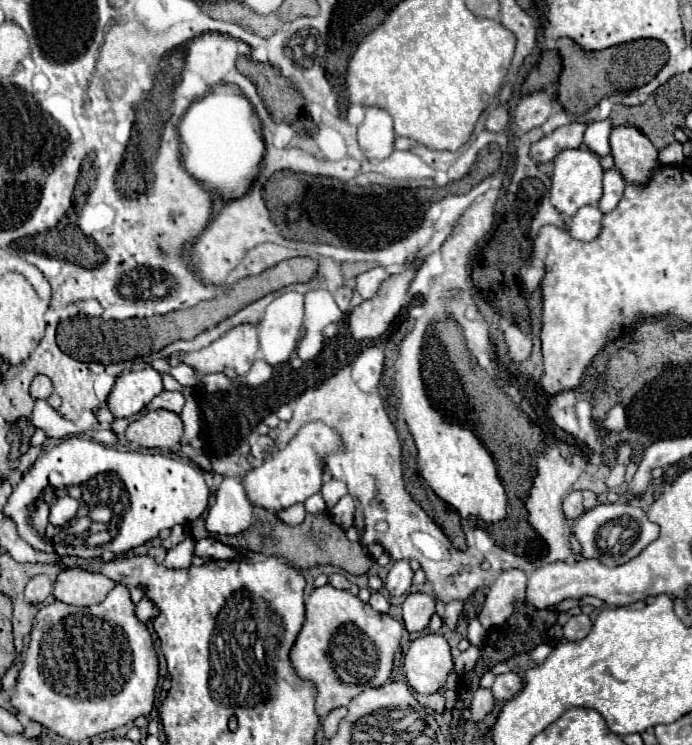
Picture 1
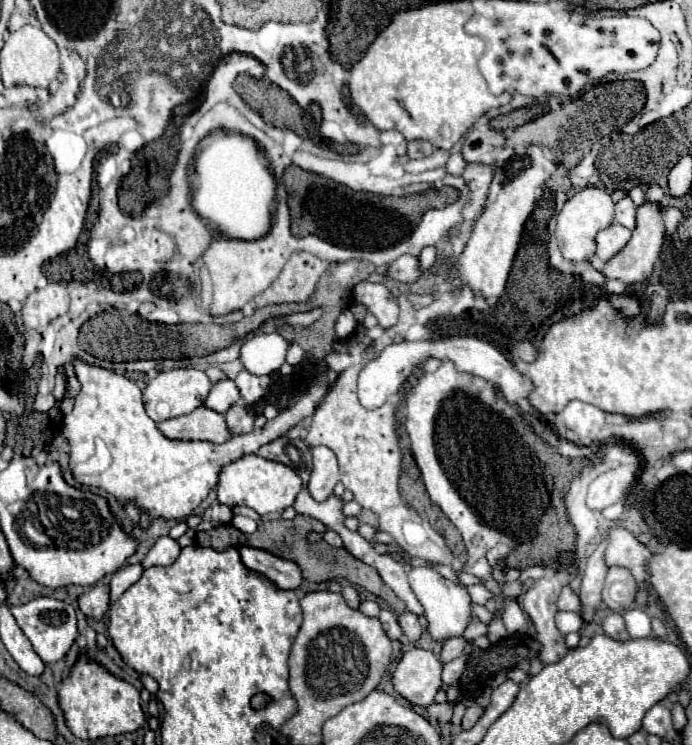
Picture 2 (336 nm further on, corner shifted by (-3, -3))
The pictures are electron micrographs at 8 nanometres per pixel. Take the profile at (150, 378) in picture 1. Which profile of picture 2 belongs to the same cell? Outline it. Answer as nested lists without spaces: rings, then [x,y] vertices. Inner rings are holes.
[[[192,368],[168,370],[168,372],[160,372],[160,374],[156,374],[154,378],[148,380],[146,388],[142,390],[142,402],[144,402],[146,414],[154,422],[162,422],[162,420],[168,420],[168,418],[174,418],[174,416],[180,416],[180,414],[188,414],[194,408],[202,406],[210,388],[212,388],[212,382],[200,370],[192,370]]]

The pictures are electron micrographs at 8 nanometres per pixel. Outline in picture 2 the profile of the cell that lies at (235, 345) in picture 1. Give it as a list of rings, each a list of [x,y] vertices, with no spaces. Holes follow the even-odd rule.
[[[246,370],[238,372],[238,376],[236,376],[236,386],[238,386],[242,398],[244,398],[248,404],[258,402],[258,400],[264,396],[268,384],[270,384],[270,376],[252,376],[252,374],[246,372]]]

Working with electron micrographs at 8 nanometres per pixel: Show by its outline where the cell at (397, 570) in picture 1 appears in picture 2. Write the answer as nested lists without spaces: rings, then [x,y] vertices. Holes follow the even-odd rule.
[[[412,568],[408,572],[408,582],[424,606],[424,616],[428,620],[428,632],[434,640],[446,640],[450,636],[460,636],[470,618],[470,596],[464,586],[458,586],[432,568]]]

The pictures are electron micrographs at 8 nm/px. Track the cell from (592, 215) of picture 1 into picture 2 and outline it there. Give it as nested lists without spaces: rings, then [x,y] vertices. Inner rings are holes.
[[[610,224],[606,230],[598,232],[596,256],[604,262],[610,260],[616,252],[620,252],[626,246],[630,236],[632,236],[632,232],[626,230],[622,224]]]

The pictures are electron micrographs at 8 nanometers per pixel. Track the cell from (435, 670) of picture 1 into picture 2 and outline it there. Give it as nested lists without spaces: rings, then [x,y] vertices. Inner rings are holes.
[[[412,648],[406,652],[392,676],[394,690],[410,704],[430,706],[436,692],[442,686],[442,662],[434,652],[424,648]]]

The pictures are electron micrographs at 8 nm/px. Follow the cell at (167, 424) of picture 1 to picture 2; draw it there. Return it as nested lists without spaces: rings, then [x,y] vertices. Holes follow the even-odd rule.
[[[204,406],[192,410],[190,414],[182,414],[160,422],[158,430],[162,430],[166,438],[174,440],[208,440],[220,444],[230,438],[224,416]]]

